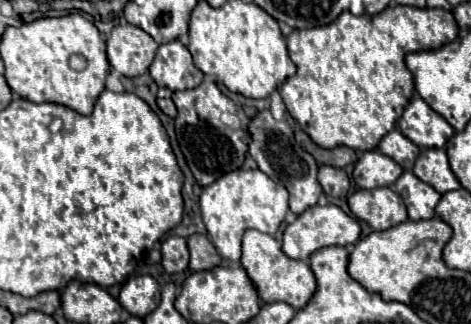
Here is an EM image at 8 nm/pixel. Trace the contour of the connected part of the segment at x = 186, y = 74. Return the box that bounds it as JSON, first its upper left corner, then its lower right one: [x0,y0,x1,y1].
[150,41,204,91]

